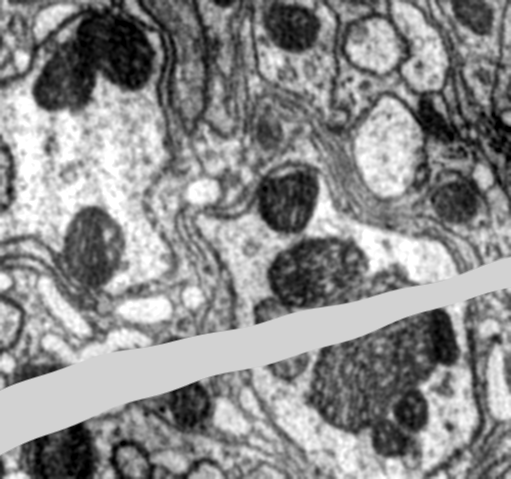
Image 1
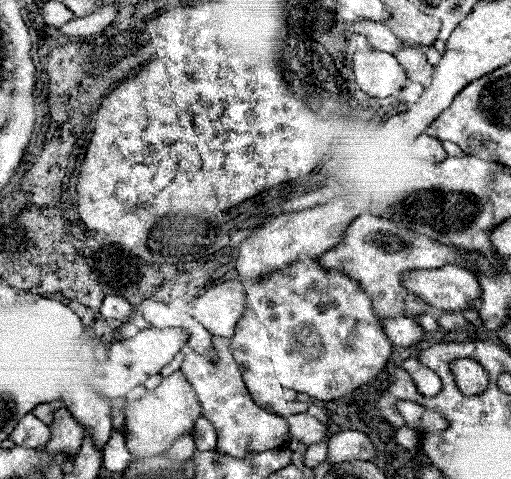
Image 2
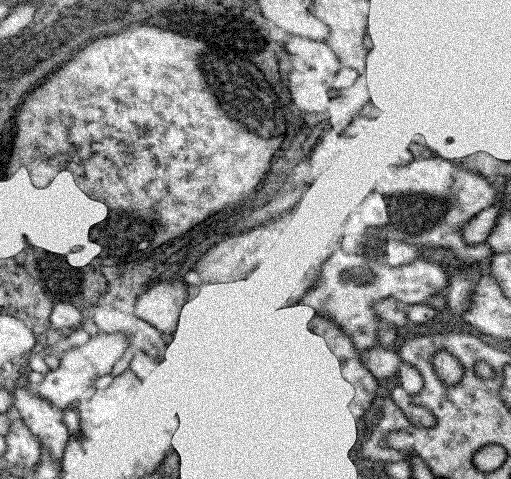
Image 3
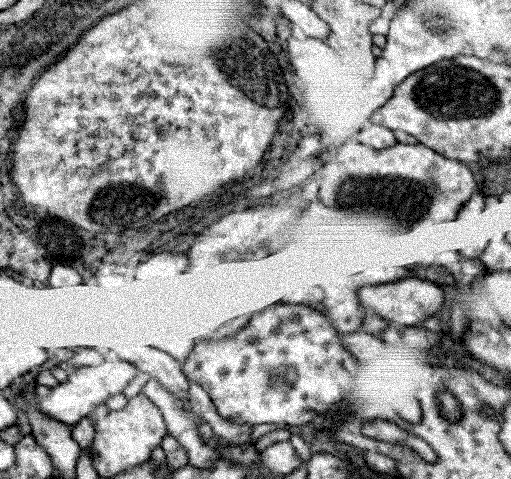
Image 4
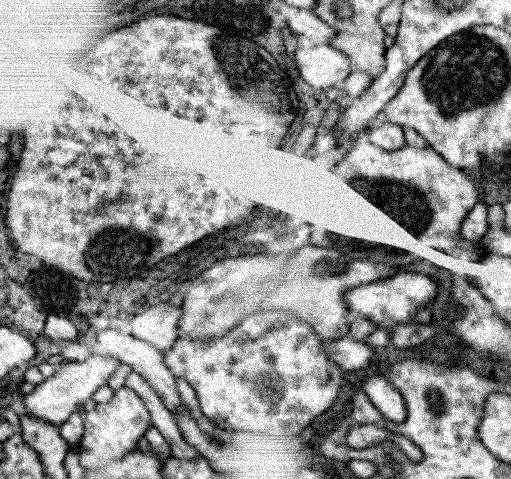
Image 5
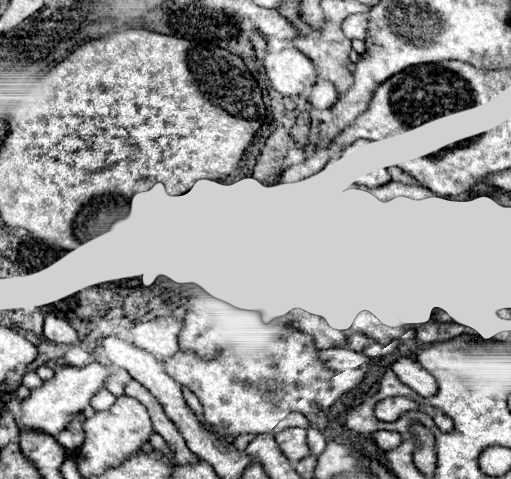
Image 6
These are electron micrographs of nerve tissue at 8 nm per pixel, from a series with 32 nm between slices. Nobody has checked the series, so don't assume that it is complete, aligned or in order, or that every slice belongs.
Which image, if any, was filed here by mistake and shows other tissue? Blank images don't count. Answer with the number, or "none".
1

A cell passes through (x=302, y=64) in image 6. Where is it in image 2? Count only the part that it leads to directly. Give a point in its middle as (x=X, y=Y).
(x=378, y=74)

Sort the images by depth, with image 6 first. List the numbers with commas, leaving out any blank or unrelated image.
6, 5, 4, 3, 2

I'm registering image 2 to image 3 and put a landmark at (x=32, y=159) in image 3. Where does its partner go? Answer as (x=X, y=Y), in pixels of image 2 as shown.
(x=106, y=157)

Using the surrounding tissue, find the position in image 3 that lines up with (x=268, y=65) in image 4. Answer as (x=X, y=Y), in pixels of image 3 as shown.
(x=264, y=98)

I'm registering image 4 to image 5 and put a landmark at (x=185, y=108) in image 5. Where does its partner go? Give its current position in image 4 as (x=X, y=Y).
(x=173, y=96)

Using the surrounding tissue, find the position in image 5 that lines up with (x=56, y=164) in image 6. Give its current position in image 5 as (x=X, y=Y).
(x=69, y=187)

